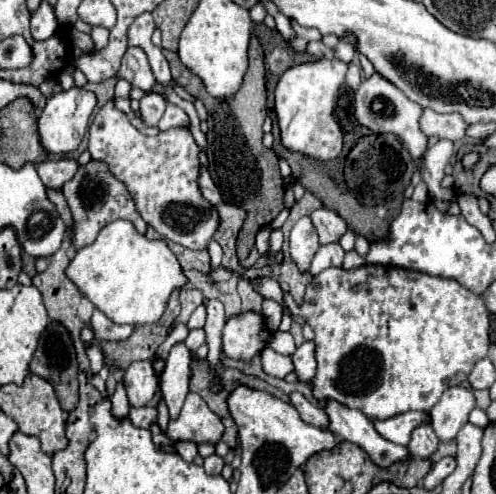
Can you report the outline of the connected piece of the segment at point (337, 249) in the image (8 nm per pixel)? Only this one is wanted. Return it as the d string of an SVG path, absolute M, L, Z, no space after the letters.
M333 242L333 244L325 244L325 246L321 246L321 248L317 250L313 262L311 262L309 272L315 276L315 274L319 274L319 272L325 270L325 268L341 266L341 264L343 264L343 254L345 254L345 250L341 248L339 242Z

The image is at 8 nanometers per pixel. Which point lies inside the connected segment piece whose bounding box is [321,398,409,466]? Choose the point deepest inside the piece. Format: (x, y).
(346, 424)

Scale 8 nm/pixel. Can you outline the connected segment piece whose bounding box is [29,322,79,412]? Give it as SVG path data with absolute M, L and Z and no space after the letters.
M59 322L49 324L45 334L41 336L29 370L53 384L63 410L69 412L77 406L77 360L73 340L65 326L61 326Z

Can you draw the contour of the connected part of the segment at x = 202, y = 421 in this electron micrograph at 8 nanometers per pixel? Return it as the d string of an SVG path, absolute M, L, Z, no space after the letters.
M195 392L187 394L179 418L175 422L171 420L169 428L167 428L167 436L173 442L191 440L195 444L209 442L213 446L217 442L221 442L223 432L225 432L225 426L223 426L221 418Z

